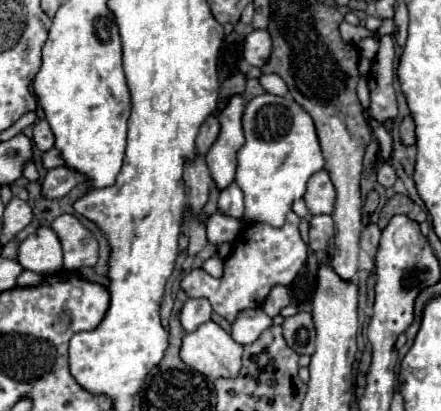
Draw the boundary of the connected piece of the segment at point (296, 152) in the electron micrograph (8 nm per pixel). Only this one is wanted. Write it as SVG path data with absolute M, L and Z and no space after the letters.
M260 94L246 104L242 126L246 142L238 150L236 184L244 192L244 218L280 226L292 210L292 202L304 196L308 178L324 168L312 116L290 96Z

